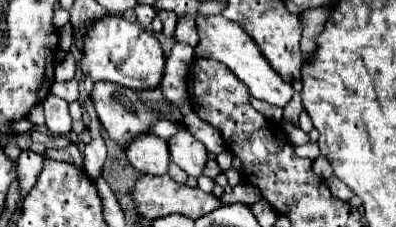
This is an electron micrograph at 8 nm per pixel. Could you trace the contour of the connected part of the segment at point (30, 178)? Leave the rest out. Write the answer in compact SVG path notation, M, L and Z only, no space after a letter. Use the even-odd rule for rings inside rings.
M25 149L19 159L17 159L17 177L21 181L21 199L19 203L29 195L29 191L33 189L41 169L43 169L43 161L45 157L39 155L39 153L33 153L29 149Z

